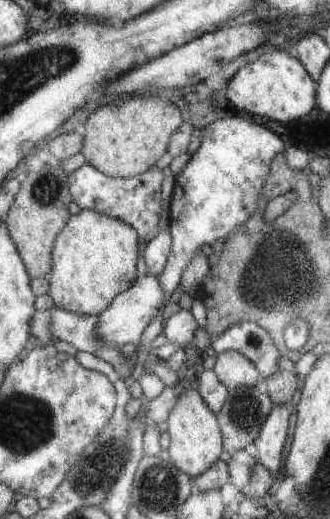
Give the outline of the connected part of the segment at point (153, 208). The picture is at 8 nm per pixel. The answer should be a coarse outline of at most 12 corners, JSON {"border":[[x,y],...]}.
{"border":[[85,164],[67,175],[71,202],[134,227],[160,229],[163,171],[128,178]]}

